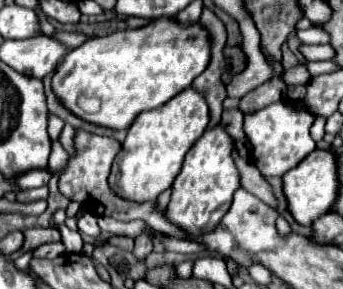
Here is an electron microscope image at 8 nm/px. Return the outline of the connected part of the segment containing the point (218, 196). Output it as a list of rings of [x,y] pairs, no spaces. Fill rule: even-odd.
[[[216,124],[194,142],[194,146],[186,154],[184,168],[172,186],[174,190],[166,210],[166,216],[172,224],[180,226],[192,236],[200,236],[218,226],[232,204],[232,194],[240,188],[240,174],[234,164],[232,150],[234,140],[224,130],[224,124]]]

